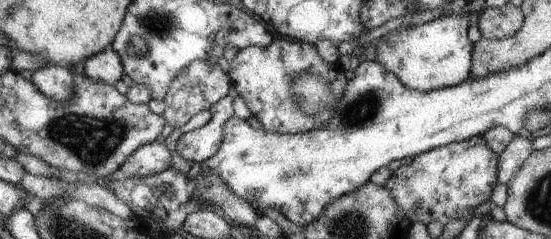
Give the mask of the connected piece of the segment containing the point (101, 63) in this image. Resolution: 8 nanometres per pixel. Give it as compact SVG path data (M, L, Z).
M110 47L95 56L91 56L83 64L84 74L90 80L101 82L107 85L115 85L123 78L123 66L119 54Z

